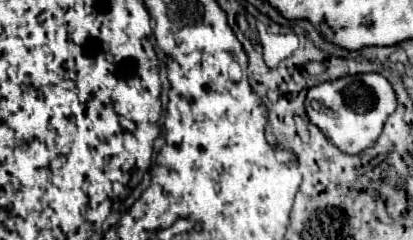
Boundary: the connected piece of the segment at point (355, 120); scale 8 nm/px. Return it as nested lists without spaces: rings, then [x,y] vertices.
[[[356,74],[310,88],[304,106],[308,120],[316,124],[338,150],[360,154],[382,134],[384,122],[396,110],[396,94],[382,74]]]

